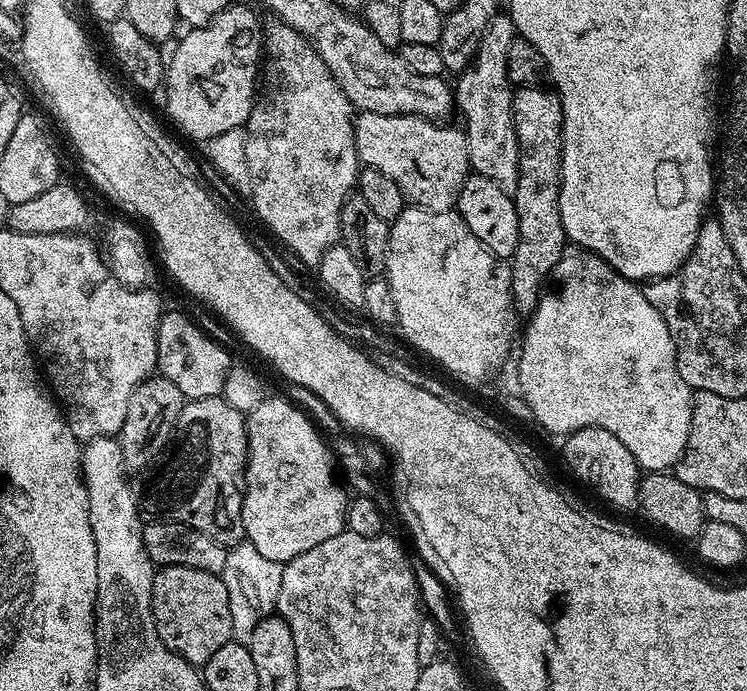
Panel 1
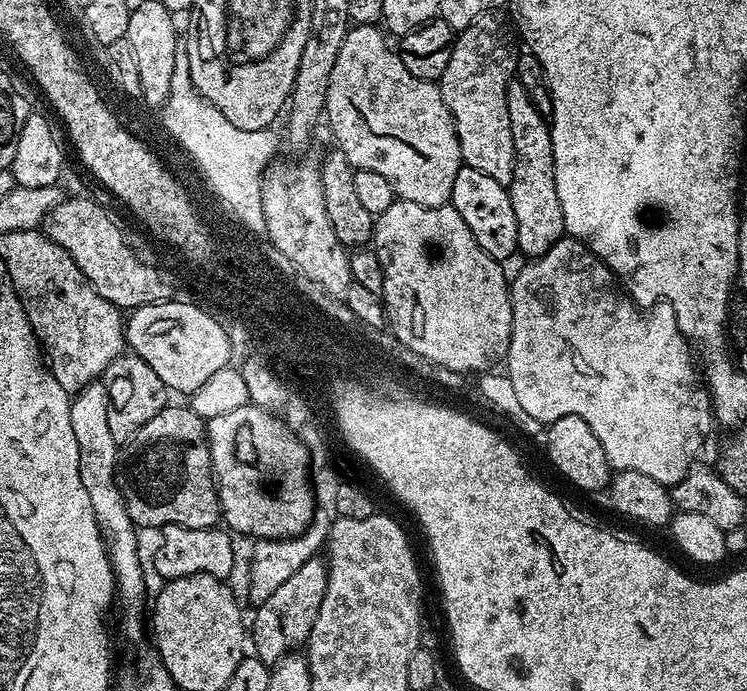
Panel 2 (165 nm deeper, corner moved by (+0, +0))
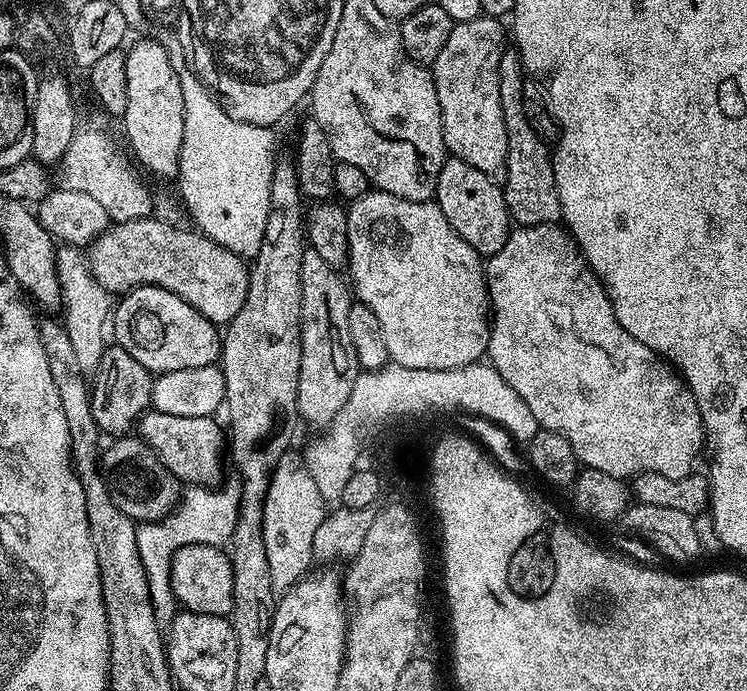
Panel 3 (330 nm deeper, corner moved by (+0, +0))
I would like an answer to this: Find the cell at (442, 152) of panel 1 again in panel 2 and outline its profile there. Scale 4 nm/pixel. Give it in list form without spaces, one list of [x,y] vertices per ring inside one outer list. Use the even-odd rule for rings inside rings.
[[[376,24],[349,27],[342,50],[338,50],[338,62],[334,62],[334,70],[330,70],[330,86],[324,107],[326,124],[332,127],[335,147],[346,154],[353,168],[382,174],[401,200],[437,208],[451,201],[454,178],[458,178],[458,170],[462,167],[456,127],[440,93],[439,83],[414,78],[414,74],[402,66],[399,51],[393,45],[391,48],[387,39],[385,29]]]

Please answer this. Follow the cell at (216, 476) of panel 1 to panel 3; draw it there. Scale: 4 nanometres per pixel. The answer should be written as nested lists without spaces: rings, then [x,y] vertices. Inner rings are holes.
[[[125,434],[109,444],[112,445],[103,449],[100,458],[100,477],[106,482],[106,490],[110,490],[110,498],[114,498],[114,506],[137,522],[164,519],[182,492],[176,477],[156,459],[154,450],[139,435]]]

